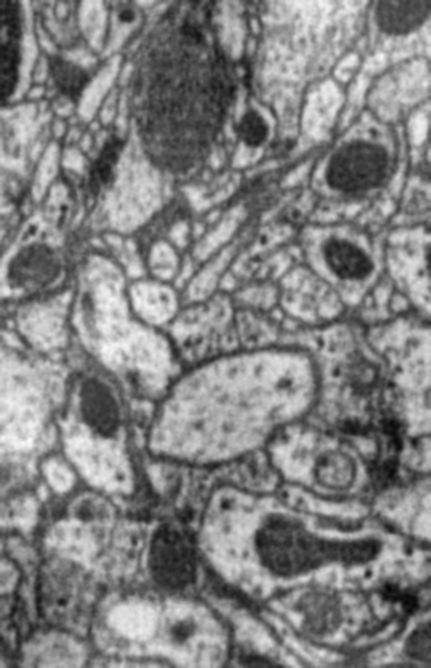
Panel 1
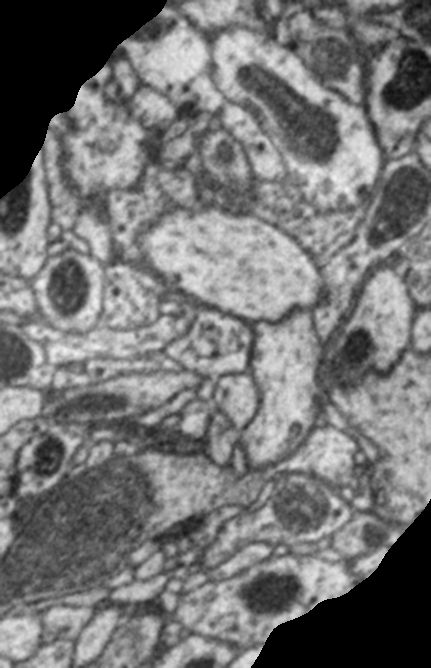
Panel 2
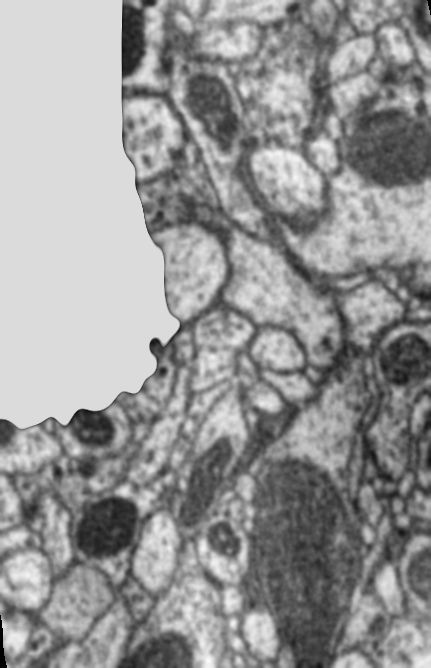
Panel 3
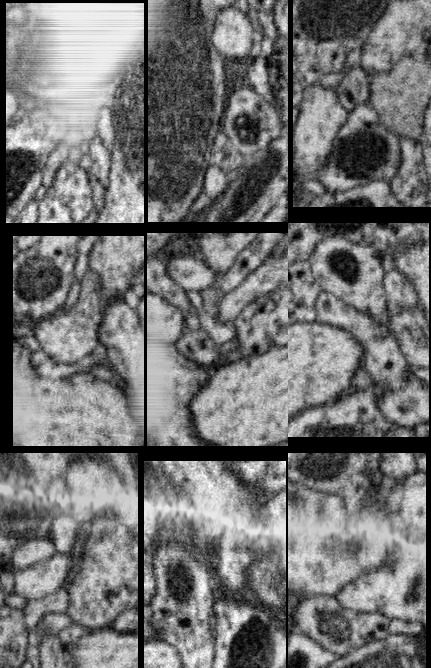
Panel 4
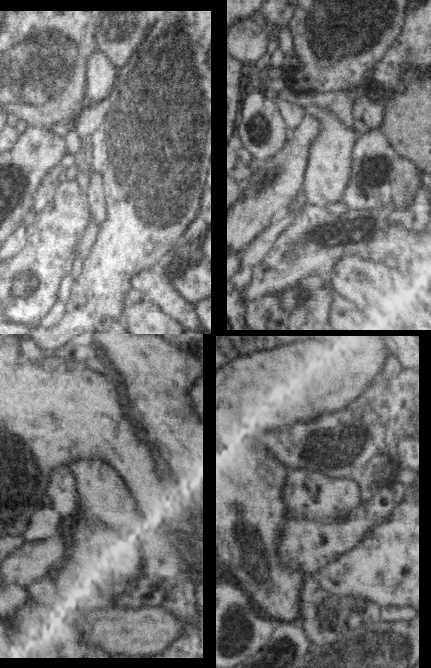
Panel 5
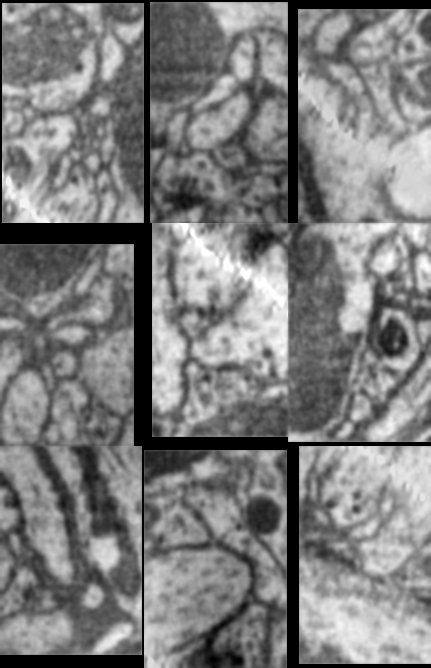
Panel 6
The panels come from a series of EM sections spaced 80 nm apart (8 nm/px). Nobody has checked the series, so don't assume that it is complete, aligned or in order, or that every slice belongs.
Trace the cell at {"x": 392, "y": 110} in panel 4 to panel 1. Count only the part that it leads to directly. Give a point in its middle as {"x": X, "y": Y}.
{"x": 402, "y": 88}

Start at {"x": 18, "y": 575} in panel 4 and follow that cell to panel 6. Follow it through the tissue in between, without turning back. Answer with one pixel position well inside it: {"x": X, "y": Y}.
{"x": 217, "y": 127}

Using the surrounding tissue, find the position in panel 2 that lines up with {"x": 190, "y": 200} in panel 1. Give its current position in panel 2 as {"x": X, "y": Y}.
{"x": 142, "y": 449}

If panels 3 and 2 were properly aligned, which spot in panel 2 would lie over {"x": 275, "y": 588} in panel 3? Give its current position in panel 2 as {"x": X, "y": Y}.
{"x": 38, "y": 525}

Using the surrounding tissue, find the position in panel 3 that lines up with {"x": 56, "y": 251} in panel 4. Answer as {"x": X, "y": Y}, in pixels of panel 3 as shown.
{"x": 393, "y": 391}

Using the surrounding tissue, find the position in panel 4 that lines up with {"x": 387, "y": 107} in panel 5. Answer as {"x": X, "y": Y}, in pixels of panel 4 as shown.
{"x": 377, "y": 88}

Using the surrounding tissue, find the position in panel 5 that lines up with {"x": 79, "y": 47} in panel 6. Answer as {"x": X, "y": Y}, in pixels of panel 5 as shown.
{"x": 72, "y": 67}

